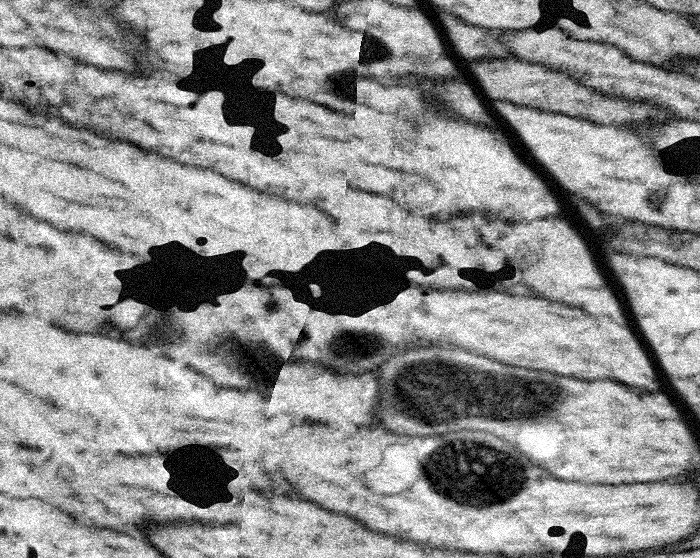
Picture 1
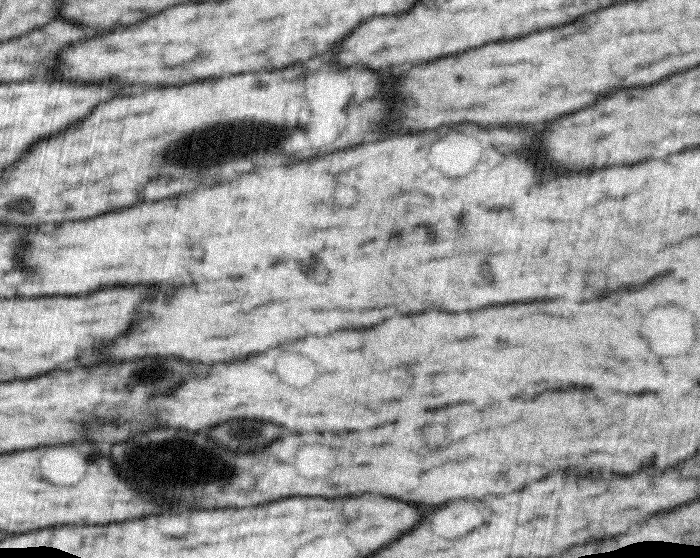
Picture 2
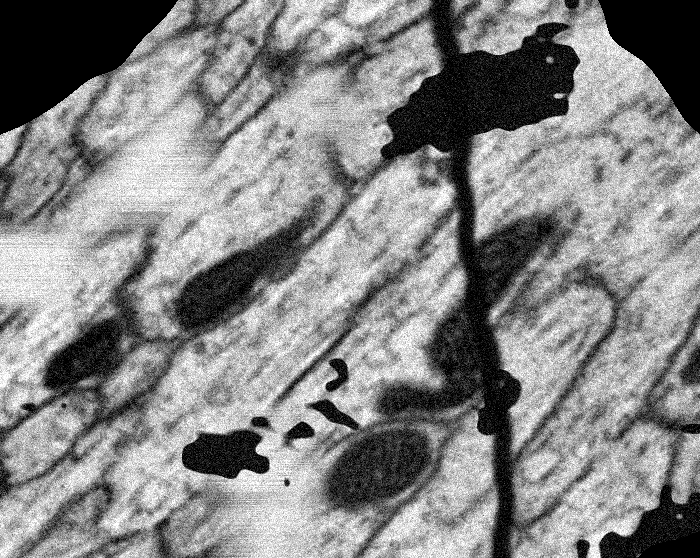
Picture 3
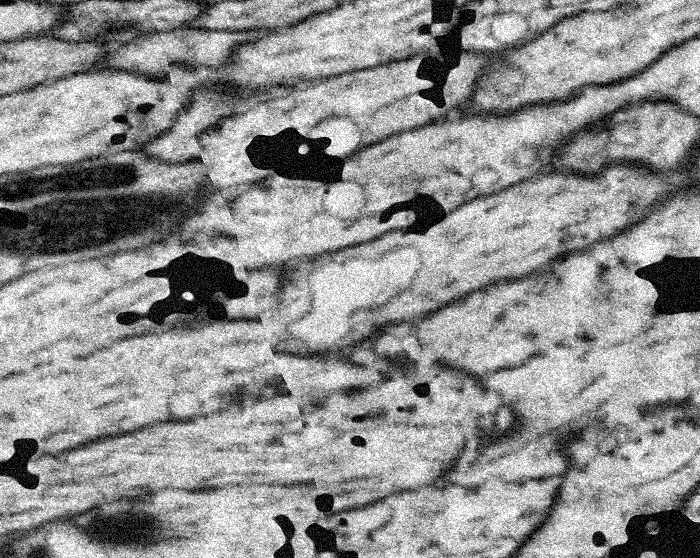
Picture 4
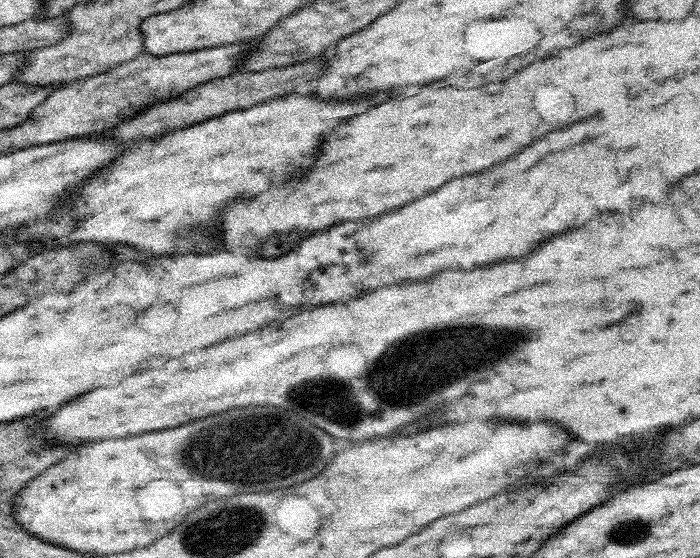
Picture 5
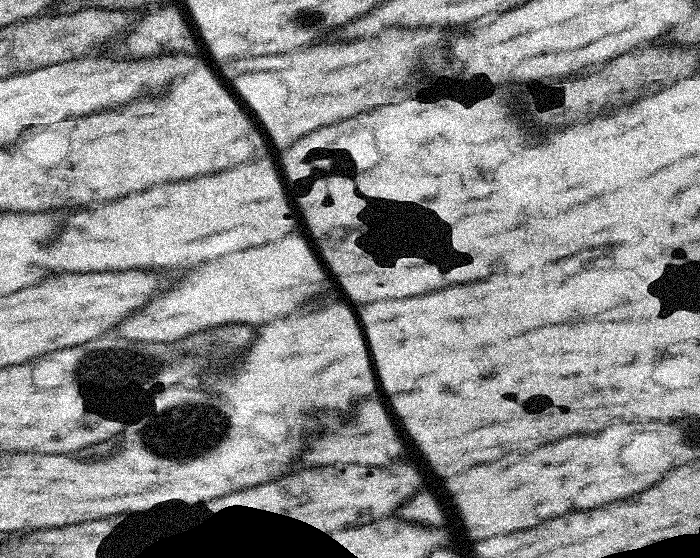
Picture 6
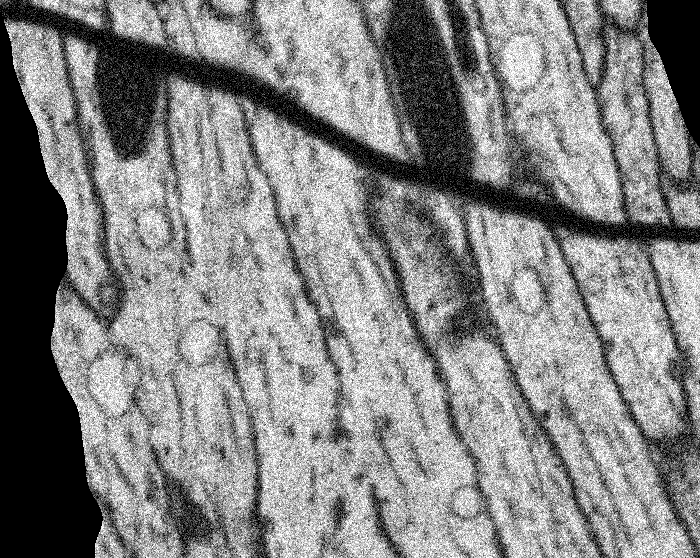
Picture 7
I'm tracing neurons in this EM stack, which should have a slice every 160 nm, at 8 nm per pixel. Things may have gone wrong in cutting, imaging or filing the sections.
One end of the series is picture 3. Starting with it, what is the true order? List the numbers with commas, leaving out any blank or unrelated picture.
3, 5, 1, 6, 2, 7, 4

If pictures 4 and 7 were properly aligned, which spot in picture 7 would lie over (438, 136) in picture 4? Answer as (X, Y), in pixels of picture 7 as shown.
(573, 312)

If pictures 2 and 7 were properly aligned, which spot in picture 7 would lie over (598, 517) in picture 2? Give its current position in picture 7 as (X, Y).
(140, 532)

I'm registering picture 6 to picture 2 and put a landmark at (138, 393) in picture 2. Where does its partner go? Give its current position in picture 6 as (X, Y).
(71, 396)

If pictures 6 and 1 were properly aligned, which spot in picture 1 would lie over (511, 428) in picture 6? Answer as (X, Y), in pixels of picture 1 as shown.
(109, 503)

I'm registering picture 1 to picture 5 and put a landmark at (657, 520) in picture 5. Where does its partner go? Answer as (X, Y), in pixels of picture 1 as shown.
(16, 533)

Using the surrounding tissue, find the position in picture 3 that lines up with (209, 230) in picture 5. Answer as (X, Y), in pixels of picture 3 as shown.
(223, 292)

